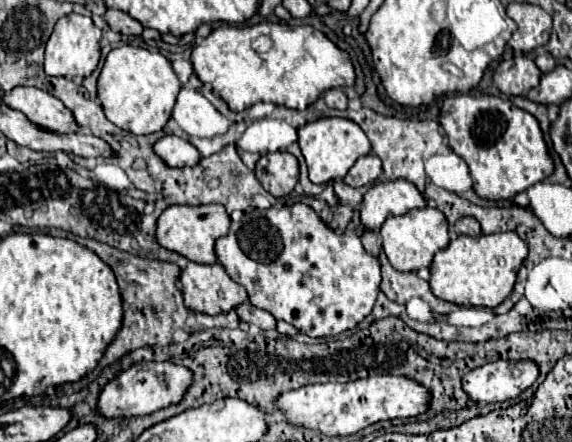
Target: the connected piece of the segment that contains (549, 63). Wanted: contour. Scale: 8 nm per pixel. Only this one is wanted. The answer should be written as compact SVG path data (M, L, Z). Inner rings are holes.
M540 50L538 56L536 56L536 66L538 66L542 72L550 72L550 70L556 66L556 60L550 56L550 52Z

